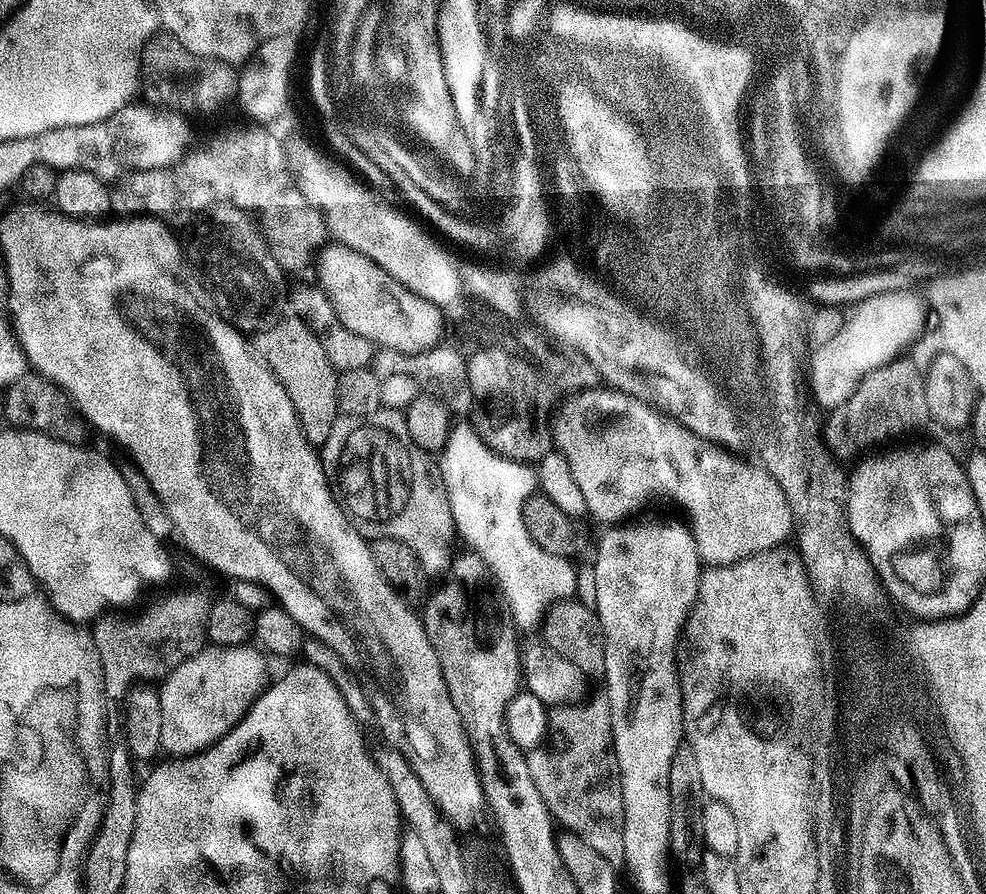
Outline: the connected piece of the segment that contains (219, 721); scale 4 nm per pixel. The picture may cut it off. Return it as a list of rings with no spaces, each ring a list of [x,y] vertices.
[[[239,644],[229,648],[206,646],[198,654],[181,661],[169,676],[163,677],[158,688],[162,702],[161,749],[165,753],[168,752],[169,757],[179,758],[204,752],[211,744],[219,742],[252,709],[253,702],[264,691],[266,681],[269,679],[268,664],[264,659],[266,659],[265,653],[259,647]]]

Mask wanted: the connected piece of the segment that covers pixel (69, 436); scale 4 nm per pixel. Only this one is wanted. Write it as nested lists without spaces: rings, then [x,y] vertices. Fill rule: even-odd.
[[[26,374],[8,385],[3,396],[4,416],[13,429],[41,432],[67,444],[83,445],[87,441],[84,440],[90,433],[87,419],[80,415],[71,396],[55,380],[39,374]]]

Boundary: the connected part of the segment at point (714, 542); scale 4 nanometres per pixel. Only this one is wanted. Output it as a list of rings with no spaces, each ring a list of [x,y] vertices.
[[[595,386],[583,391],[573,391],[568,401],[554,412],[551,421],[552,439],[555,447],[570,462],[570,474],[586,498],[588,516],[601,520],[604,526],[616,526],[651,500],[665,496],[688,515],[687,527],[696,540],[697,553],[708,566],[733,564],[753,556],[755,552],[766,552],[785,543],[793,535],[792,514],[787,500],[764,467],[747,464],[731,456],[724,448],[703,440],[699,431],[693,431],[676,418],[661,414],[649,401],[641,400],[616,387]]]

